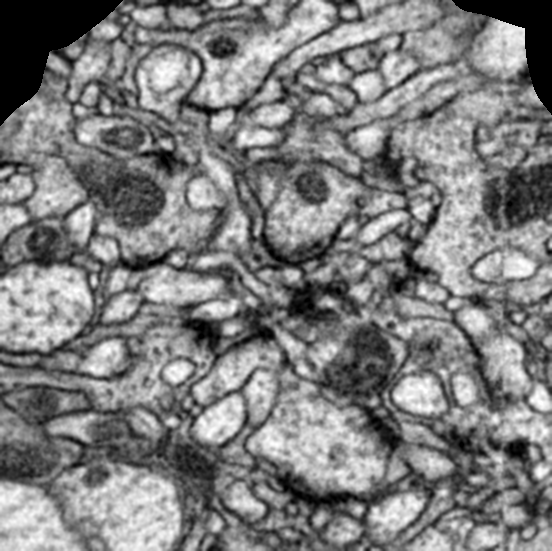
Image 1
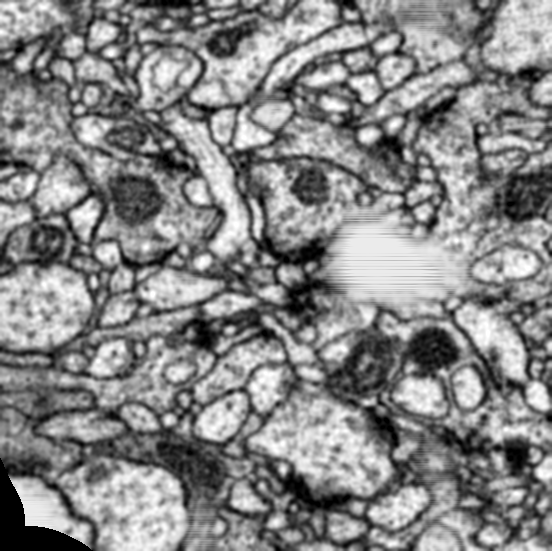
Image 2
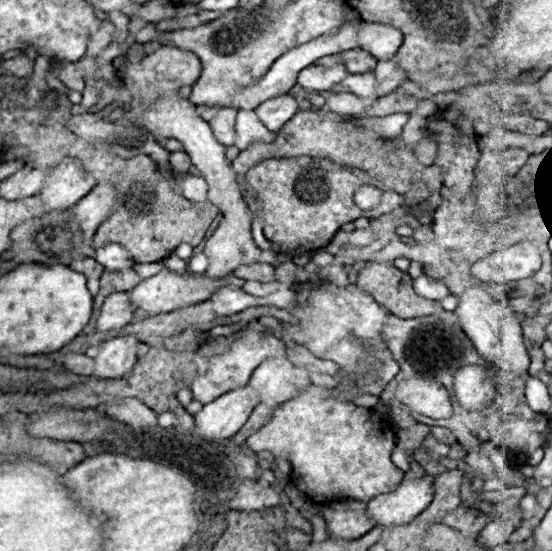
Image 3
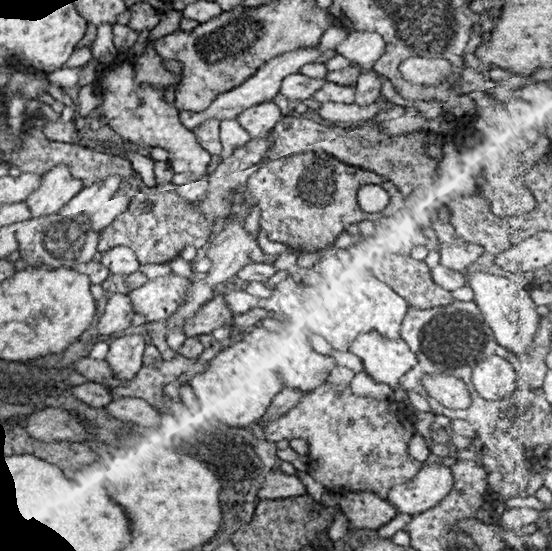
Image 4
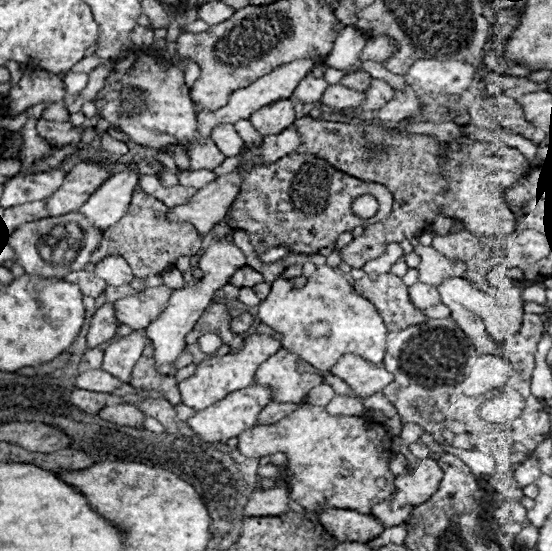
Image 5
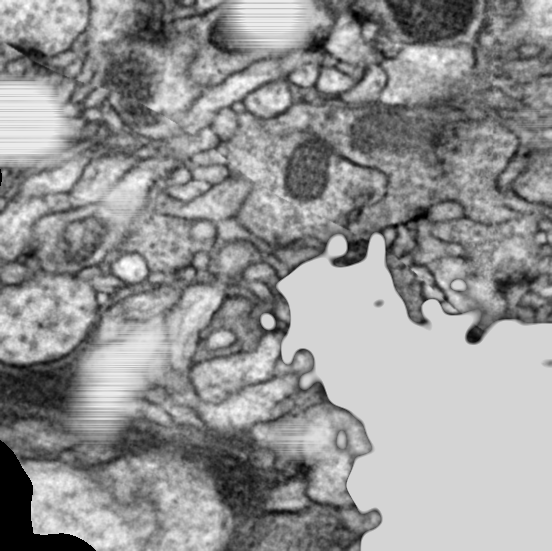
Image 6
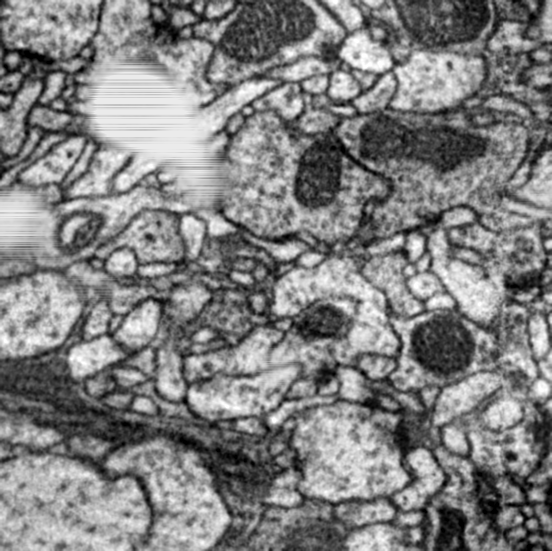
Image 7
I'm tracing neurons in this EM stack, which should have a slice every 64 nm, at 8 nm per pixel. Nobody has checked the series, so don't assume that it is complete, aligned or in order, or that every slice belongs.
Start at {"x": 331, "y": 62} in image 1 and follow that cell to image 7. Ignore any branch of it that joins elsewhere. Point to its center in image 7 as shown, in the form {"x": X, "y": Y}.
{"x": 318, "y": 85}

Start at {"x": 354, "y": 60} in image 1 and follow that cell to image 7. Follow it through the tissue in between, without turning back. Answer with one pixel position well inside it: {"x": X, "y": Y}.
{"x": 367, "y": 80}

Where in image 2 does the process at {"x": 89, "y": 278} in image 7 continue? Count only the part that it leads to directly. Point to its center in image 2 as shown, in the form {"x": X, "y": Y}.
{"x": 82, "y": 263}

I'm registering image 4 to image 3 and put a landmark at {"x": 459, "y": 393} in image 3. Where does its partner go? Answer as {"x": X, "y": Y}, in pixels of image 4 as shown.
{"x": 477, "y": 385}

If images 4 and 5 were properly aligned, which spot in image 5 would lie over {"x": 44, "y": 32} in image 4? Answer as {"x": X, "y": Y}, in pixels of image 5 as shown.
{"x": 57, "y": 34}

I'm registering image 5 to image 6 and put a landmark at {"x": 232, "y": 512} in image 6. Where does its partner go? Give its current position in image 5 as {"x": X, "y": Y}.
{"x": 217, "y": 516}

